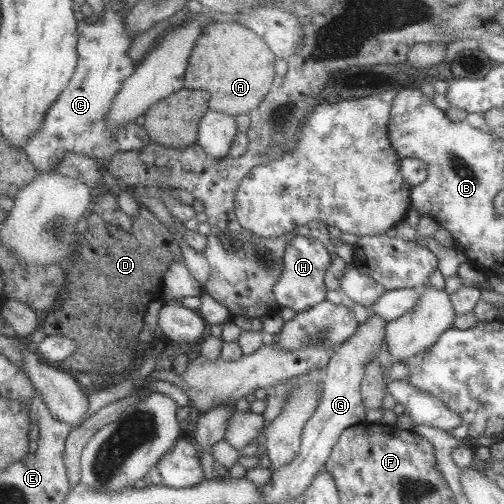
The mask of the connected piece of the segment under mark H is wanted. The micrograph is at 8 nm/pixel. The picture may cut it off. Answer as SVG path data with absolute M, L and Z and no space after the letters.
M300 235L290 237L282 259L283 269L279 281L273 286L272 294L278 307L305 311L325 299L324 275L331 258L326 249L316 240Z

